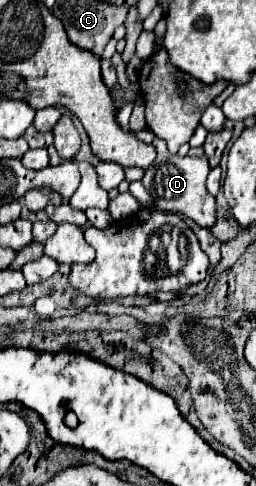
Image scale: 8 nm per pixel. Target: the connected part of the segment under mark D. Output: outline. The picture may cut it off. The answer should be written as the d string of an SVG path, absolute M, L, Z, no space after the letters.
M153 139L153 145L157 149L155 161L145 169L143 185L153 197L153 205L161 211L171 211L171 213L181 213L185 217L195 219L201 227L213 227L215 223L215 197L207 193L205 189L205 179L209 173L209 163L207 157L179 157L171 155L167 151L167 145L163 139Z

